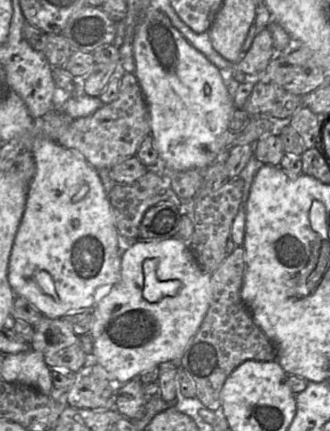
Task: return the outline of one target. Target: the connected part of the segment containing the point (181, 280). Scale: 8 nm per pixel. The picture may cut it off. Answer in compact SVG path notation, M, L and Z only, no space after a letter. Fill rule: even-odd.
M177 237L163 240L135 240L121 255L119 281L93 307L93 355L115 382L123 384L166 361L178 362L200 328L212 297L211 273L196 261L188 242Z

